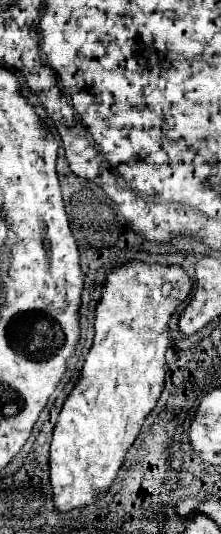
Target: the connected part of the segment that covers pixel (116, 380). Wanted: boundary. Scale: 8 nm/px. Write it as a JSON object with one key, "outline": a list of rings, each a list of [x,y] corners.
{"outline":[[[128,263],[110,271],[106,285],[102,287],[102,299],[96,307],[96,335],[92,349],[82,367],[80,381],[64,401],[54,427],[50,445],[50,485],[54,509],[68,513],[76,507],[86,507],[96,503],[114,483],[128,449],[140,433],[140,427],[148,413],[156,407],[160,393],[164,389],[166,359],[164,353],[170,345],[168,321],[172,313],[188,299],[192,293],[190,277],[182,267]]]}

